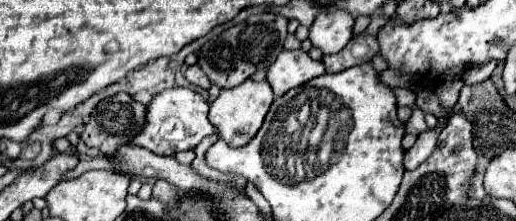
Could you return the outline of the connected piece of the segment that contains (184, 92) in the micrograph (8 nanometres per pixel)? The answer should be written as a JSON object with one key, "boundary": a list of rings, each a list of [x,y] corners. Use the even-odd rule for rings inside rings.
{"boundary":[[[170,88],[156,94],[148,104],[148,124],[140,136],[134,136],[132,146],[146,148],[158,156],[172,156],[180,150],[194,150],[208,134],[216,134],[216,128],[208,122],[208,102],[190,88]]]}

